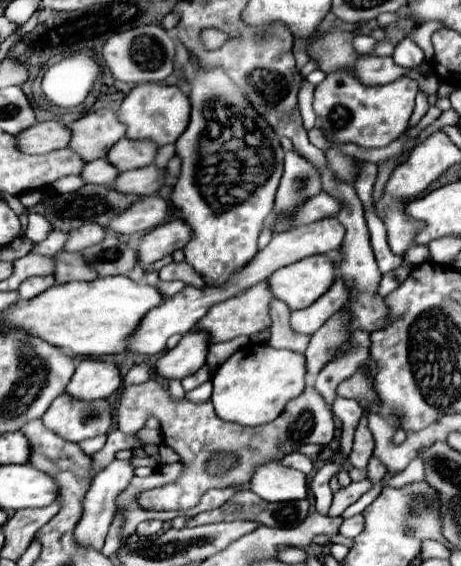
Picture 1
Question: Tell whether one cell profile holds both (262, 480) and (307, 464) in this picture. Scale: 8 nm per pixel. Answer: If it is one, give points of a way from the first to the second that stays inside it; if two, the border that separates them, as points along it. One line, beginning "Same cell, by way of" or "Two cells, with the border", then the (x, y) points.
Two cells, with the border (281, 462), (285, 467), (290, 467), (306, 474)

